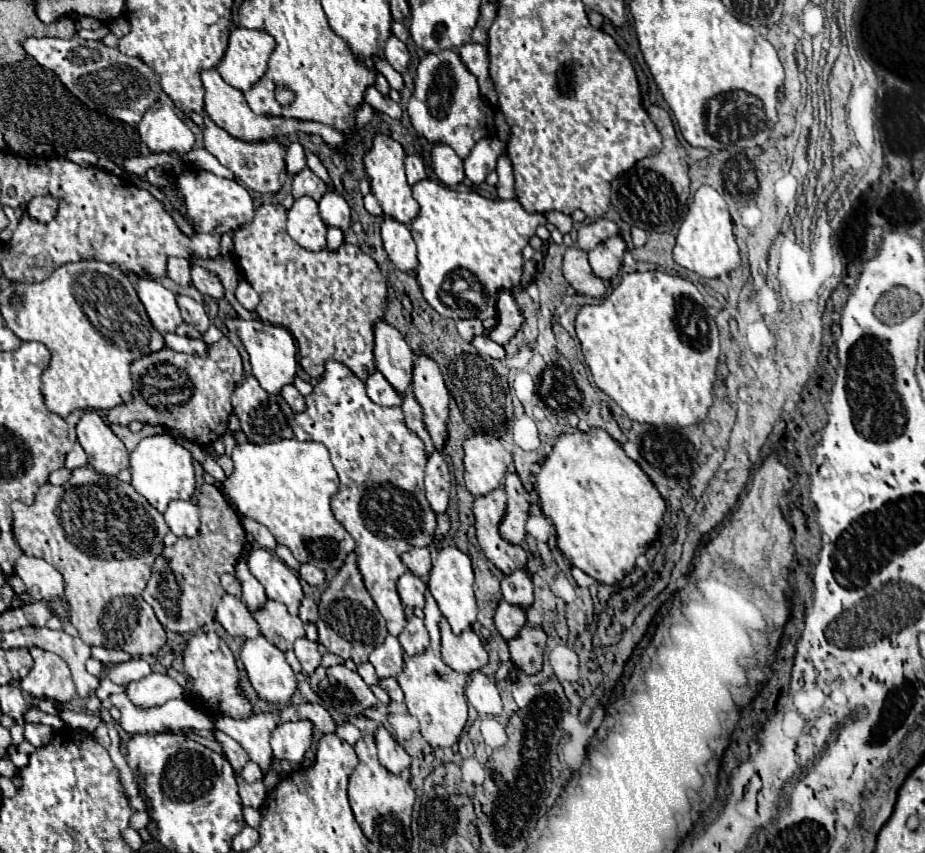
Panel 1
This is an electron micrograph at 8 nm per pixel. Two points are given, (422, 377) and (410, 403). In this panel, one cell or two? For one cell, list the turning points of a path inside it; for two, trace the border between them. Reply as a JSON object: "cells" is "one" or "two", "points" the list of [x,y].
{"cells":"two","points":[[411,393],[419,402],[419,405],[422,405],[424,420],[426,421],[426,428],[427,431],[429,431],[429,435],[431,435],[434,448]]}

